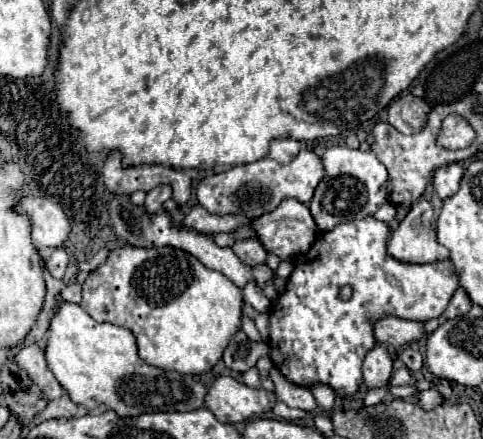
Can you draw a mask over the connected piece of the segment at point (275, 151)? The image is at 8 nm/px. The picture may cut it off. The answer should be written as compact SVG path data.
M273 139L269 157L279 163L291 163L301 149L301 143L295 139Z

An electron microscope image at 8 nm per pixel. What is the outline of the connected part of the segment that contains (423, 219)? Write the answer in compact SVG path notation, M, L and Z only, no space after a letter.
M419 199L393 231L387 245L389 255L405 263L435 263L447 259L449 253L439 245L435 225L433 205L427 199Z

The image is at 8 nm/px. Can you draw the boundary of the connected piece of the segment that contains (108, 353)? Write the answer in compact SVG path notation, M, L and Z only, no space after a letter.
M63 303L51 319L45 357L63 389L87 411L103 403L119 413L119 417L137 417L143 413L195 411L205 407L205 383L197 381L193 375L147 365L139 357L135 335L129 329L97 323L75 303Z

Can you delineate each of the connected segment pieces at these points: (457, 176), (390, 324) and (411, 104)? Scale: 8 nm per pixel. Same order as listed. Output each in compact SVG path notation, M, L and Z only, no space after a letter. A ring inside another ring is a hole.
M451 163L451 165L445 165L435 171L433 185L435 185L435 191L439 193L441 199L447 199L459 191L459 183L461 183L463 173L465 171L459 163Z
M387 315L373 323L373 333L379 343L389 343L391 349L401 349L403 345L417 341L423 335L423 323Z
M409 93L397 97L389 105L389 123L401 133L418 133L425 126L431 107L424 98Z

